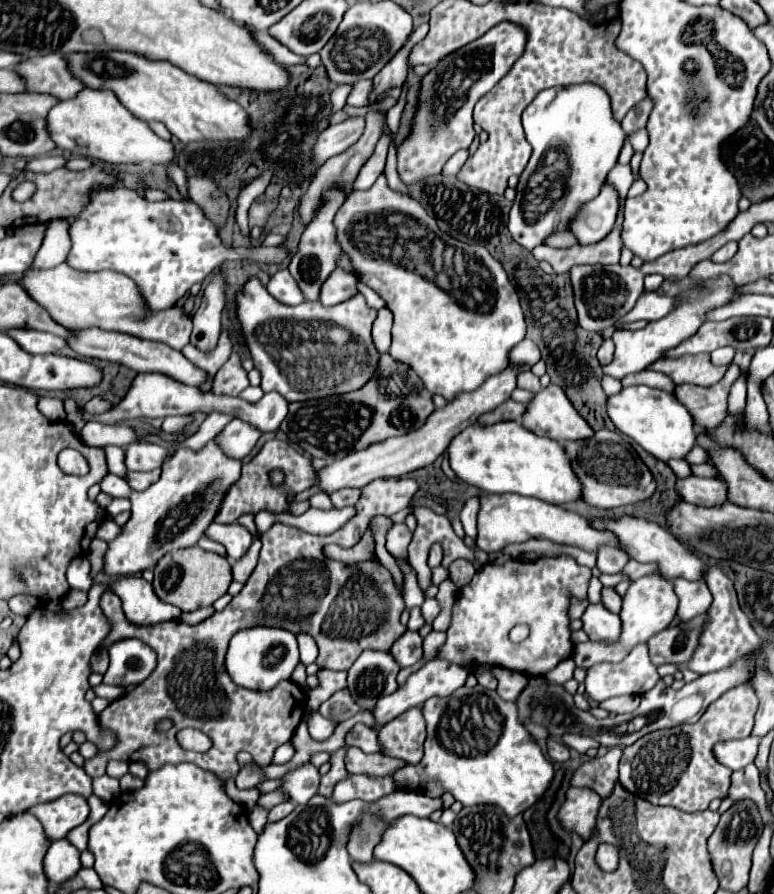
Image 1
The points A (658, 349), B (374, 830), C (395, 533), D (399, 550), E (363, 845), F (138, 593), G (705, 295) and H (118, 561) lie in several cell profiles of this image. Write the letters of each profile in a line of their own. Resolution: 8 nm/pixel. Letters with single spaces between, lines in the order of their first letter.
A G
B E
C D
F
H

